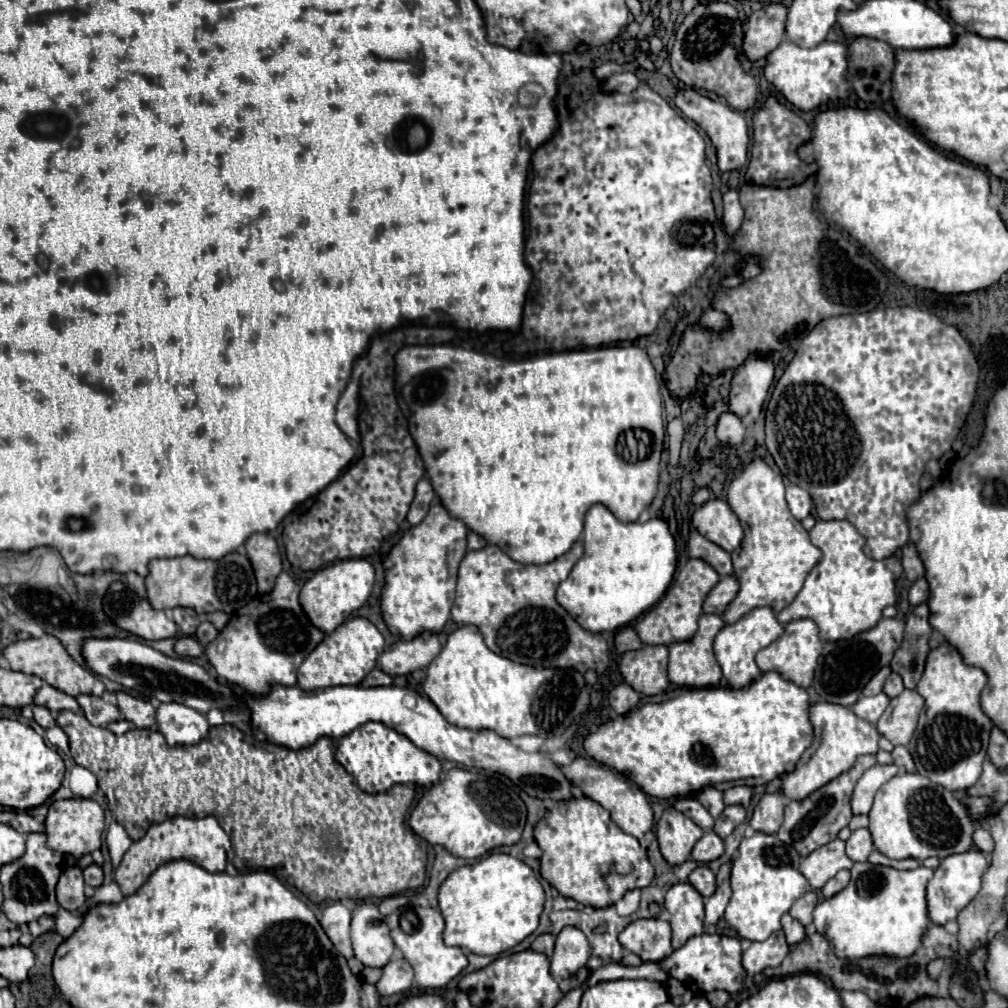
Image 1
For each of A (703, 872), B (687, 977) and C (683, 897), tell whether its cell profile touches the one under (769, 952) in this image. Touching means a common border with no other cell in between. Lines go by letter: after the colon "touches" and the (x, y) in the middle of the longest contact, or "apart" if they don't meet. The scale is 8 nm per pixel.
A: apart
B: touches (742, 964)
C: apart

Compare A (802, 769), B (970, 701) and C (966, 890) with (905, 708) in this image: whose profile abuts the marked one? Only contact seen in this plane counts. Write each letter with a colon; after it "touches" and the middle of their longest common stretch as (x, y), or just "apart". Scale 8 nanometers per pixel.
A: touches (876, 729)
B: touches (919, 715)
C: apart

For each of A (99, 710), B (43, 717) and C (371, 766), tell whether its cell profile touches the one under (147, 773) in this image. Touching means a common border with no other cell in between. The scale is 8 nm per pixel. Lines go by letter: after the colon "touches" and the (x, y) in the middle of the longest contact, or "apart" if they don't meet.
A: touches (91, 722)
B: touches (55, 719)
C: touches (355, 781)

